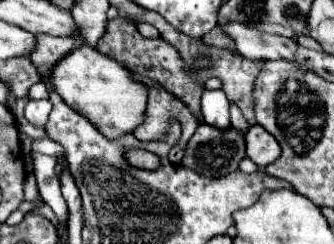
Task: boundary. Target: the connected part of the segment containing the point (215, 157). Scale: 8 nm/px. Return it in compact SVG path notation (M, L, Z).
M200 123L196 133L190 137L190 141L186 145L182 165L196 171L198 175L208 177L208 179L218 179L218 177L224 177L232 171L238 171L238 165L244 157L246 157L246 141L244 141L242 131L234 129L232 125L226 129L218 129L208 123Z

